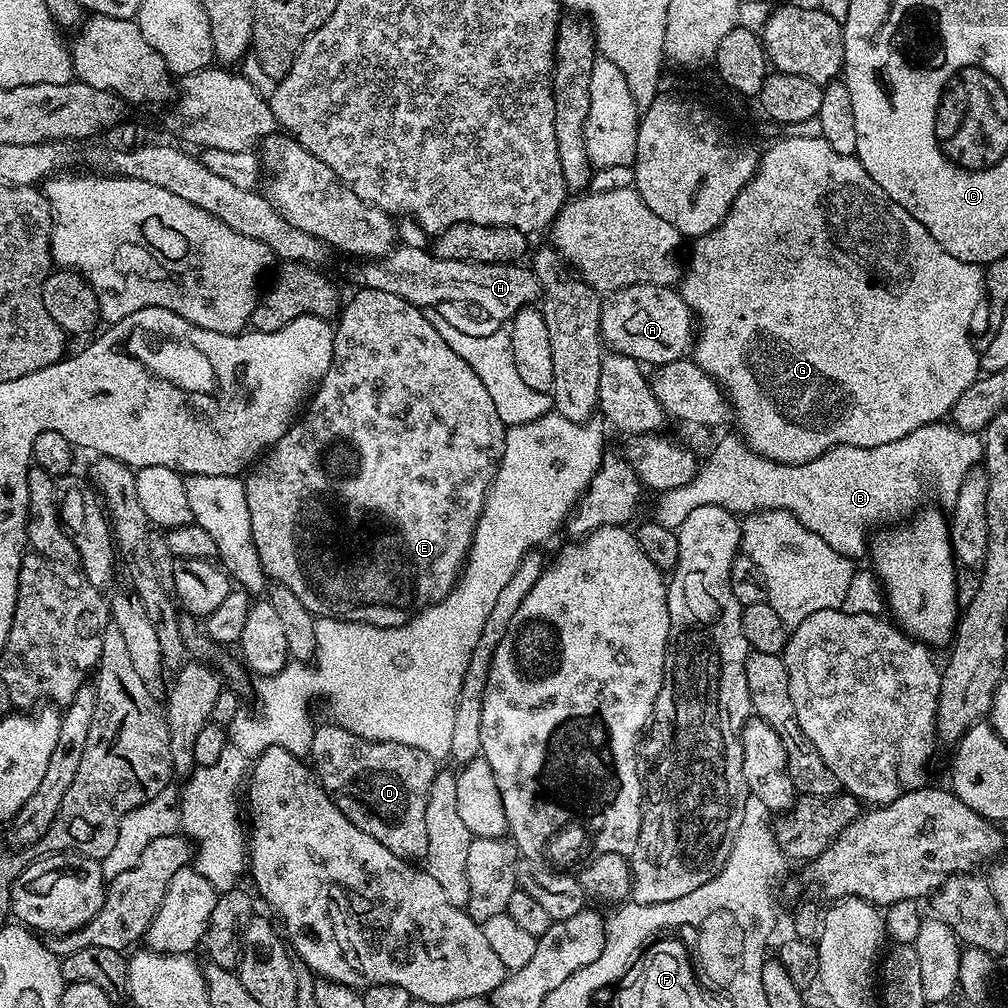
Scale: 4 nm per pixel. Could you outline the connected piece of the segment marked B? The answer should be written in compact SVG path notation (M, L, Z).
M948 422L927 424L914 430L898 442L886 446L859 448L839 444L826 454L814 458L805 464L779 464L762 453L756 452L735 435L724 436L716 444L716 449L708 456L708 461L699 465L692 481L681 488L671 488L668 492L659 493L654 518L662 526L677 529L686 518L686 514L698 510L698 506L722 506L728 512L752 514L765 510L781 510L790 513L799 520L808 531L818 534L827 544L841 552L843 556L857 558L865 555L869 543L868 527L879 520L892 520L903 512L911 513L917 507L920 495L924 492L924 483L932 488L947 502L958 498L958 490L972 468L981 463L984 445L981 437L975 432L964 432Z

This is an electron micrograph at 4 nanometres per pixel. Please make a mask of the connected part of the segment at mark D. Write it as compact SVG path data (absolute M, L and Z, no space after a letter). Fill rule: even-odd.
M329 722L315 729L310 760L320 783L339 797L340 809L358 830L378 838L386 850L403 860L423 861L427 853L426 804L438 771L430 754L414 750L414 746L365 740L351 728Z

